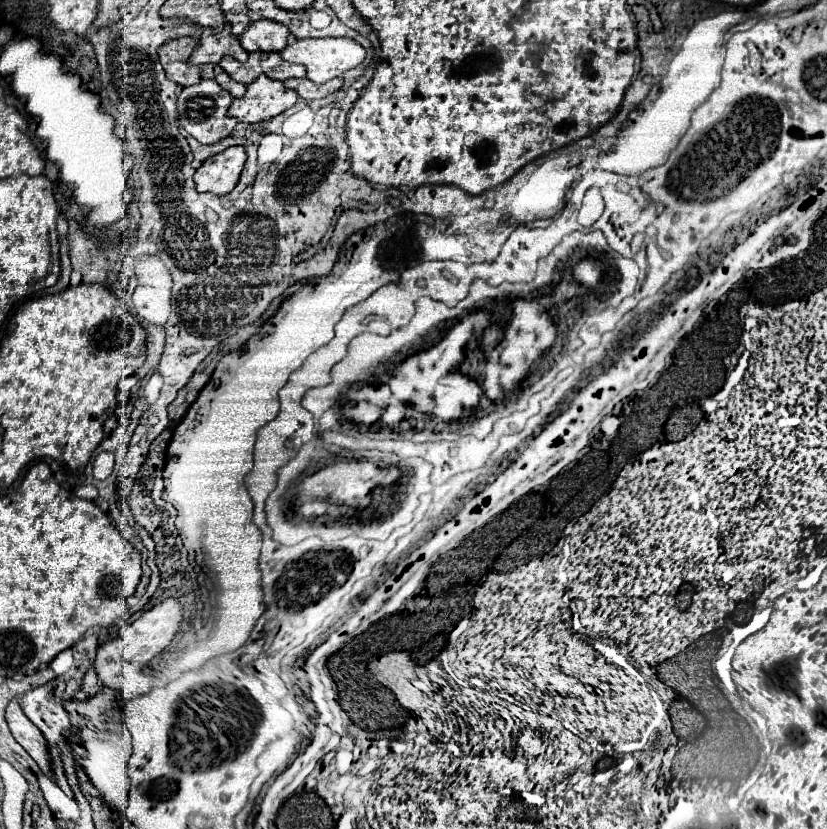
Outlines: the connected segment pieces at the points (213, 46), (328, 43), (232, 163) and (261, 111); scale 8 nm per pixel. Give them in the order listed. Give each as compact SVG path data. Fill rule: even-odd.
M226 25L222 33L214 33L210 27L206 27L200 35L200 47L192 53L190 63L204 65L204 63L220 63L222 57L234 57L240 63L248 61L248 53L242 49L240 39L230 33L230 27Z
M326 37L326 39L298 39L280 51L282 59L288 63L300 63L308 71L308 79L314 83L326 83L342 73L358 67L366 51L360 43L346 37Z
M230 147L212 159L206 159L202 167L194 173L194 183L198 191L214 193L214 195L228 195L242 173L246 161L244 147Z
M260 75L254 83L248 85L244 97L232 101L228 115L244 123L260 123L290 109L292 105L296 105L296 101L296 91L284 87L282 81Z

